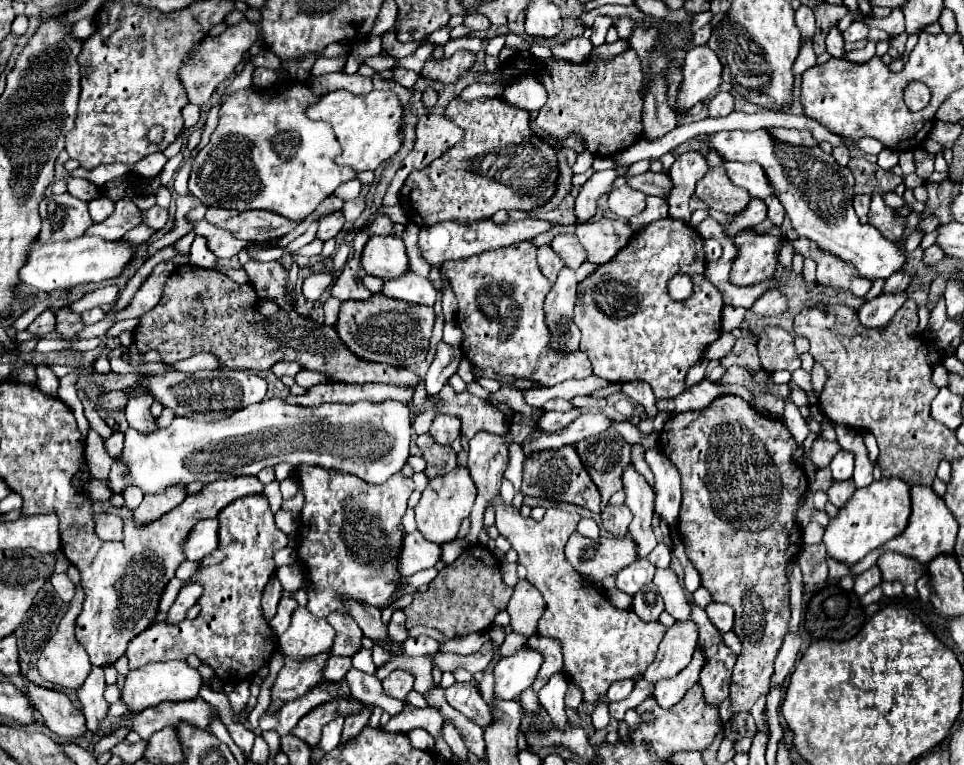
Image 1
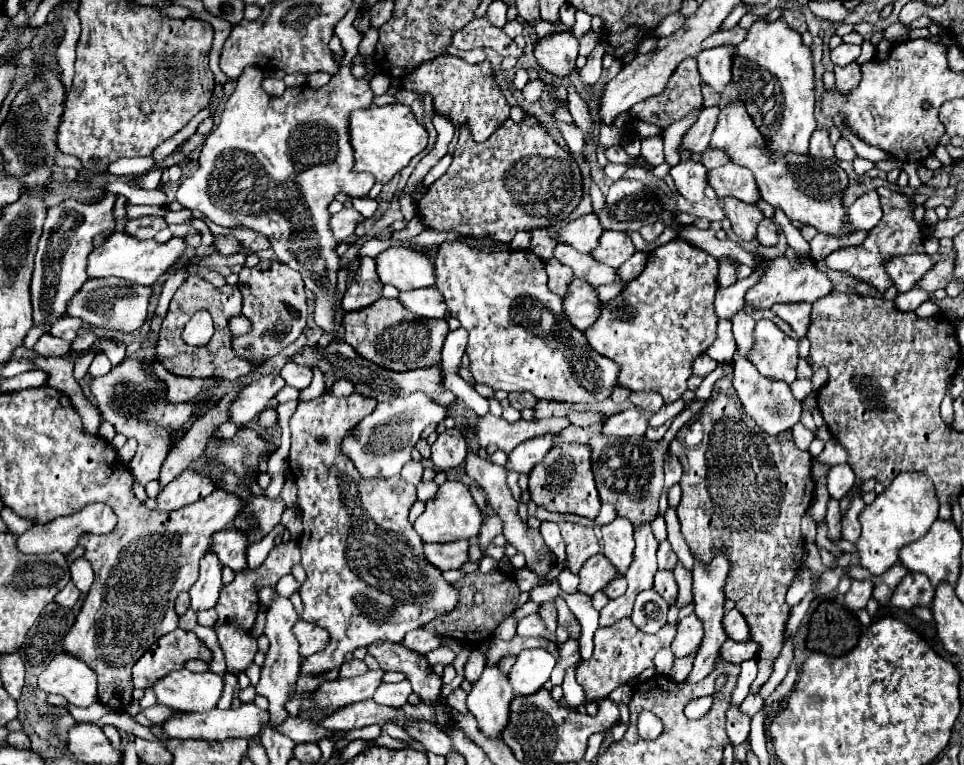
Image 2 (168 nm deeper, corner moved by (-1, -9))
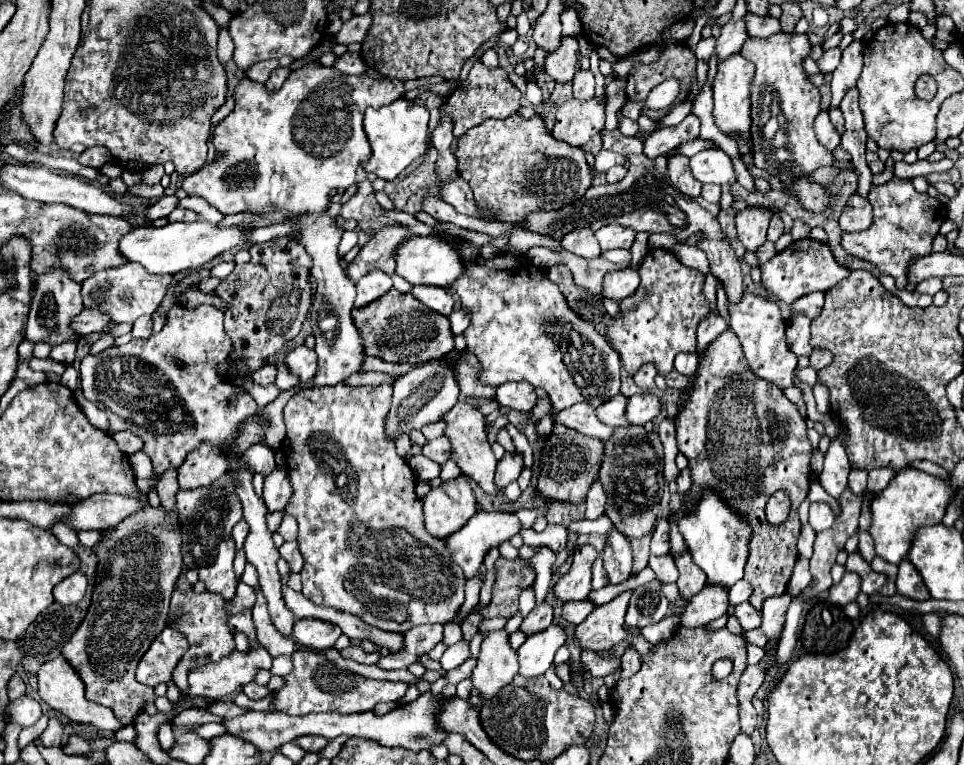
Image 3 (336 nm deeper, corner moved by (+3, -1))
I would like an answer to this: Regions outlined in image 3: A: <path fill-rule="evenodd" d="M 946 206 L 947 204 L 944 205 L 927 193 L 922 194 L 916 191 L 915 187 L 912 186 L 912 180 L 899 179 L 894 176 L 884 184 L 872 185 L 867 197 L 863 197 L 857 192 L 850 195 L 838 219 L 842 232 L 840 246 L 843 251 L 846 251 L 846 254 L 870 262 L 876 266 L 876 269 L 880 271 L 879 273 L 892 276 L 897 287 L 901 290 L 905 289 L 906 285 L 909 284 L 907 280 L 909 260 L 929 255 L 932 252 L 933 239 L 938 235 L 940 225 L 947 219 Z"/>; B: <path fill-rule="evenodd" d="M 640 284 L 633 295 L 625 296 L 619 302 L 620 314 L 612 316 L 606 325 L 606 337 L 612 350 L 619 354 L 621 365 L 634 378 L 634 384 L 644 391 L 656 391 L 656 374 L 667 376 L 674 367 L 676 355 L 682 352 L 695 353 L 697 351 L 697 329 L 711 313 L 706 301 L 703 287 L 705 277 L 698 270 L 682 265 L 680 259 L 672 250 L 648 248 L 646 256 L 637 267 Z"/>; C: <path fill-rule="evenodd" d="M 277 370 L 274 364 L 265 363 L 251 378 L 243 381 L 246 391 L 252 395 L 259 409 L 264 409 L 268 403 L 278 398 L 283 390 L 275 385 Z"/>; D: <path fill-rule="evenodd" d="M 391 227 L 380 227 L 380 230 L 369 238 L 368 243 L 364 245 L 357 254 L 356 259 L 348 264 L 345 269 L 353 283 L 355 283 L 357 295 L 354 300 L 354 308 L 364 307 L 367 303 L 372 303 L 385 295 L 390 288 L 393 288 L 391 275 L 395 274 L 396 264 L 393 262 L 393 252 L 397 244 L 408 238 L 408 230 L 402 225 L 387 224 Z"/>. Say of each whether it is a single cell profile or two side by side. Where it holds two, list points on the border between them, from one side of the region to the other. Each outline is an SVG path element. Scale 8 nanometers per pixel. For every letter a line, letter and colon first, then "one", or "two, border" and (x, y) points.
A: two, border (867, 197), (873, 205), (872, 221), (864, 230), (842, 233)
B: two, border (657, 372), (654, 365), (648, 362), (633, 376)
C: two, border (251, 378), (256, 384), (274, 383)
D: two, border (390, 275), (375, 267), (370, 269), (355, 284)

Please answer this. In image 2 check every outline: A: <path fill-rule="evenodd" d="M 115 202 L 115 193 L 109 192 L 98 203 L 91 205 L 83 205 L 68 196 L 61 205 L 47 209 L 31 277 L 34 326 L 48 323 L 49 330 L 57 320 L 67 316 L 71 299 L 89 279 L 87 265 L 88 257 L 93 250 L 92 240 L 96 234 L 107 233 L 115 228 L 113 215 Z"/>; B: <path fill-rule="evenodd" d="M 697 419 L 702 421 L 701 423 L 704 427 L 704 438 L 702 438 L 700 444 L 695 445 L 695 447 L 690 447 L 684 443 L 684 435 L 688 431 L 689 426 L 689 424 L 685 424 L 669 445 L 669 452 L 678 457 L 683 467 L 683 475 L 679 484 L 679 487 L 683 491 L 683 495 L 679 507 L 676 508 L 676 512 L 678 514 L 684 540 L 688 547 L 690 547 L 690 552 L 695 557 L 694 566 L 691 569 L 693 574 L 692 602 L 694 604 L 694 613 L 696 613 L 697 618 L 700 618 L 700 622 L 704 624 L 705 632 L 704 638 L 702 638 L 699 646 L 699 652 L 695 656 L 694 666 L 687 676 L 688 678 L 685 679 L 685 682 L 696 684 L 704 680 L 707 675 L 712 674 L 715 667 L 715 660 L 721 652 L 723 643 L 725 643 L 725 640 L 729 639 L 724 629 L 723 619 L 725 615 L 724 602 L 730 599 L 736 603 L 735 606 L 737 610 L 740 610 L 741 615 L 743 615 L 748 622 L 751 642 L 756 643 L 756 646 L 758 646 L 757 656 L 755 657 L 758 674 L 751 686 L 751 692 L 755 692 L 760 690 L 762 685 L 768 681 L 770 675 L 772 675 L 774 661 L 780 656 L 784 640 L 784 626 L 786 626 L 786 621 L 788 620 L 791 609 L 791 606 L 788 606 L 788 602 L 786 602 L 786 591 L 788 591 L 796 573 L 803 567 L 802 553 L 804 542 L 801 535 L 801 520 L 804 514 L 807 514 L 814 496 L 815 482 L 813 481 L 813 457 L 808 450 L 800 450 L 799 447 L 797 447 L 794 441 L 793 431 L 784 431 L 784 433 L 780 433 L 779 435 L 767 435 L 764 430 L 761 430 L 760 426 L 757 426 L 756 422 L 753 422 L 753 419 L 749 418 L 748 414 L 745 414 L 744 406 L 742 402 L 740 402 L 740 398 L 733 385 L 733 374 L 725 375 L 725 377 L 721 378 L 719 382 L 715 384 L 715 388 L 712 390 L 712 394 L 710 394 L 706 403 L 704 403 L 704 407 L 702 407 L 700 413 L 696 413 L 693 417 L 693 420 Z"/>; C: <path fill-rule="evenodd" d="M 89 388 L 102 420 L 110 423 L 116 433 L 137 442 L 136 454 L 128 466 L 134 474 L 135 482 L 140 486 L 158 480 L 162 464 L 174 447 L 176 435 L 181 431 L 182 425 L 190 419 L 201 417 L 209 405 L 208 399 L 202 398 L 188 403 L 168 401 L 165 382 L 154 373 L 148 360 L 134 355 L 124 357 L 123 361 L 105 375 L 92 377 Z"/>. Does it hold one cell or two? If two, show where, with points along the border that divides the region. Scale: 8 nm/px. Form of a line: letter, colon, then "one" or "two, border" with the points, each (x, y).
A: one
B: two, border (695, 558), (708, 562), (715, 555), (723, 553), (731, 562), (724, 588), (726, 599)
C: one

